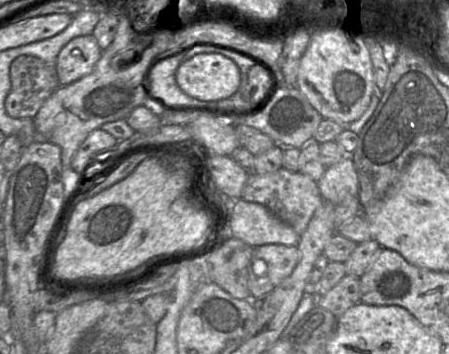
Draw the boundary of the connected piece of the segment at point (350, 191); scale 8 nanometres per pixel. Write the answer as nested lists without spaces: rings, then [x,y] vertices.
[[[346,155],[340,162],[326,168],[318,181],[318,188],[322,198],[334,205],[338,205],[346,196],[358,196],[359,179],[350,155]]]

